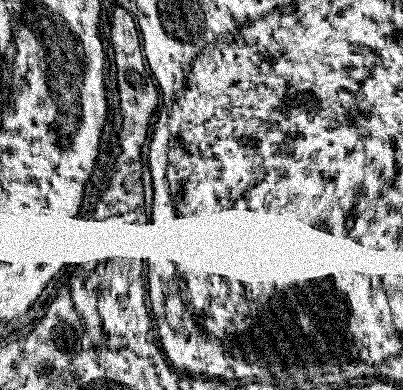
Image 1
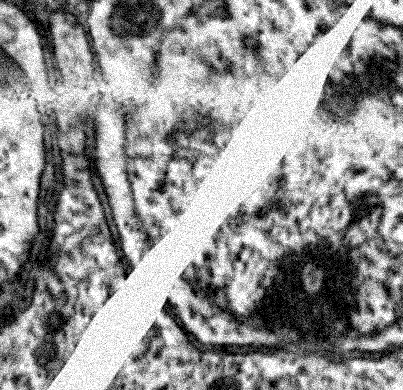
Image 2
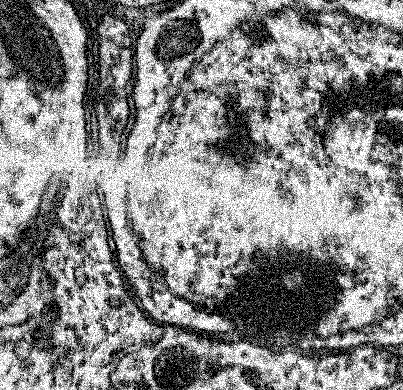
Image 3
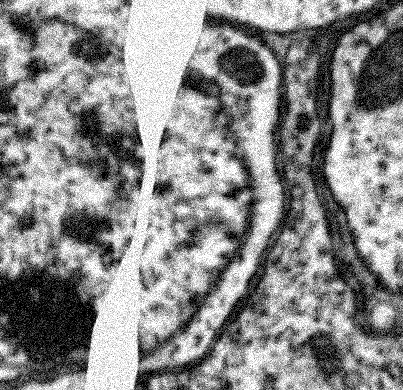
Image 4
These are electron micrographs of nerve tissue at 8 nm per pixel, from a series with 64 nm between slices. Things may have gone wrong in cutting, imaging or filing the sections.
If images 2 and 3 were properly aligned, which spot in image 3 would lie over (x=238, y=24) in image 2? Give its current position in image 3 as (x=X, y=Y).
(x=273, y=46)

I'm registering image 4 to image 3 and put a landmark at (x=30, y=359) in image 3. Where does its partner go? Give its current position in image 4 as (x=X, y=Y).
(x=341, y=386)

